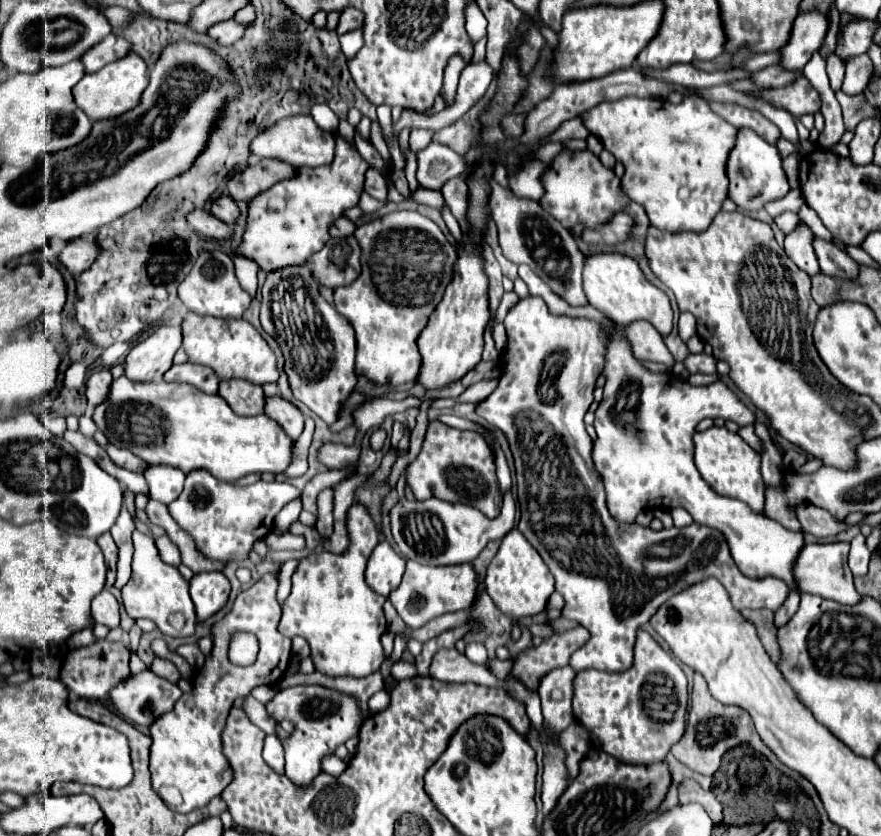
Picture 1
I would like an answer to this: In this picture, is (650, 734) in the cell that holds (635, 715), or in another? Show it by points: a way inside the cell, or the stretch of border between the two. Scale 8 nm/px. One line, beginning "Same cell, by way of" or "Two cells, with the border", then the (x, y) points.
Same cell, by way of (645, 723)

